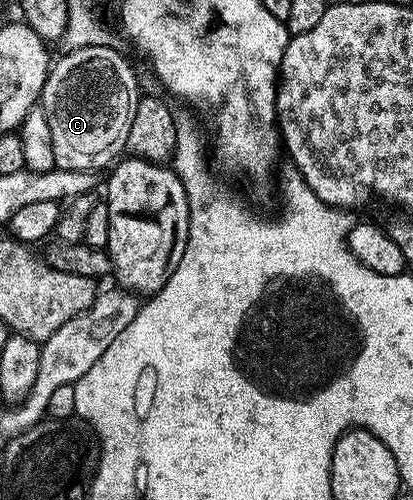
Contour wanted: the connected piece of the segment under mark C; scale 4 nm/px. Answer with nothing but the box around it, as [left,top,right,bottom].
[40,44,140,171]

